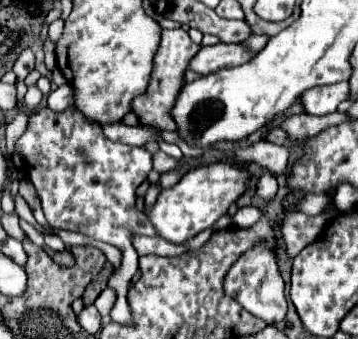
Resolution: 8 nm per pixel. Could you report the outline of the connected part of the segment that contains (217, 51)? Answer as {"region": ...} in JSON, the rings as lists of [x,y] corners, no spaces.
{"region":[[[214,44],[214,46],[200,46],[198,54],[190,60],[188,70],[194,70],[198,74],[210,74],[214,70],[222,68],[234,68],[238,64],[244,64],[252,58],[252,52],[248,52],[242,44]]]}

